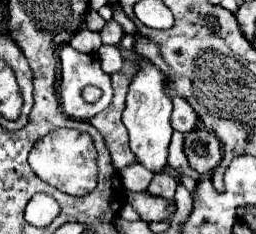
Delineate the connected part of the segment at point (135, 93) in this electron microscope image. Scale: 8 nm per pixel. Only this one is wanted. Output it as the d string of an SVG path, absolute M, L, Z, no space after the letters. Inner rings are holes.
M120 49L121 55L137 66L137 72L129 84L127 102L123 110L123 124L129 130L131 150L137 156L139 164L143 164L151 172L161 172L167 164L167 146L171 142L171 98L165 94L165 76L163 72L147 58L139 56L135 50Z

